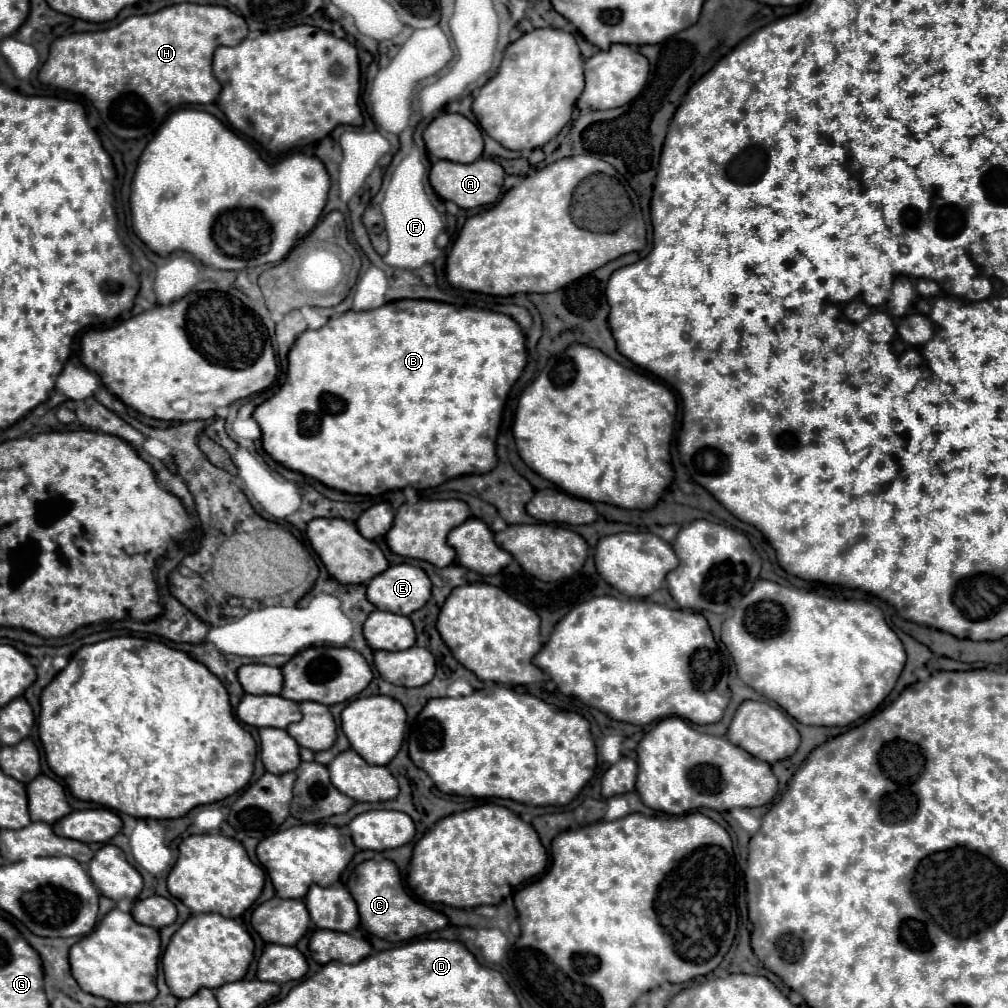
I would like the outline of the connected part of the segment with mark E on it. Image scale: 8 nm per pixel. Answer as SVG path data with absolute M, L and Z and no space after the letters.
M411 564L389 566L367 584L367 600L379 610L409 616L423 608L431 596L431 580Z

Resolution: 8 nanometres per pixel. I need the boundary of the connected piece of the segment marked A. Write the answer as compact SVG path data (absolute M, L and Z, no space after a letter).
M479 158L471 164L457 164L457 162L447 162L447 160L437 160L431 166L431 172L429 172L429 182L431 182L433 190L437 192L437 196L441 196L443 200L451 200L459 208L465 208L465 210L493 204L501 194L503 178L505 178L503 168L497 162L487 160L487 158Z

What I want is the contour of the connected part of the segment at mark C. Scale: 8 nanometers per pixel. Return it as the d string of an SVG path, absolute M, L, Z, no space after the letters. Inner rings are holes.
M365 860L352 872L348 881L349 892L357 902L359 918L363 928L383 940L389 942L405 942L413 940L419 934L429 934L435 930L445 928L449 922L443 914L435 912L433 908L415 902L403 888L401 876L397 866L391 860Z

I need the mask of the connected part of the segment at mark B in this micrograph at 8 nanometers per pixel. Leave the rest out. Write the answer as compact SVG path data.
M395 300L369 312L349 310L345 314L329 318L329 322L319 330L305 330L289 350L289 368L287 368L289 386L281 386L275 396L259 404L253 412L253 418L263 434L261 436L263 450L275 462L283 464L289 470L311 476L329 488L349 494L369 494L369 496L379 496L389 490L401 490L405 486L411 486L415 490L425 490L439 486L445 480L461 474L485 474L495 468L497 464L495 440L499 433L497 426L501 420L501 408L511 384L523 372L525 362L527 362L525 336L519 324L505 314L485 312L485 310L477 312L473 308L455 308L451 304L441 304L431 300Z

